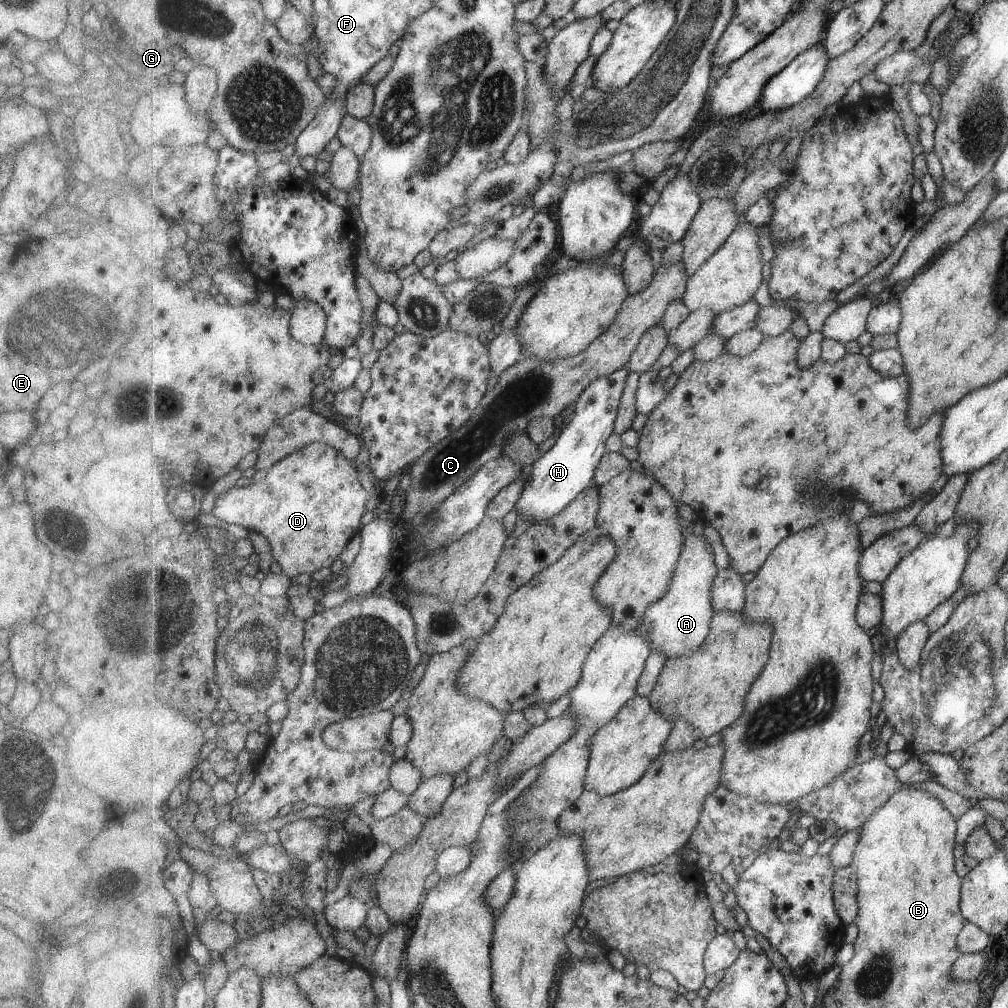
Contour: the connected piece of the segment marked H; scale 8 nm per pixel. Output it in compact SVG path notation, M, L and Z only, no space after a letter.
M629 368L601 376L589 384L575 405L574 414L565 422L557 444L533 464L531 478L515 511L523 518L547 520L567 509L573 500L593 484L597 468L607 452L608 439L615 433L618 412L628 378Z

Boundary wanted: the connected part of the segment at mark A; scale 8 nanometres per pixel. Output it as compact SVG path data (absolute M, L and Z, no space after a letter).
M691 534L685 539L680 563L669 592L645 612L643 625L638 629L641 636L651 642L652 650L659 650L667 654L668 658L683 658L684 655L699 650L705 640L708 640L715 615L713 582L720 570L715 564L715 548L703 536Z

